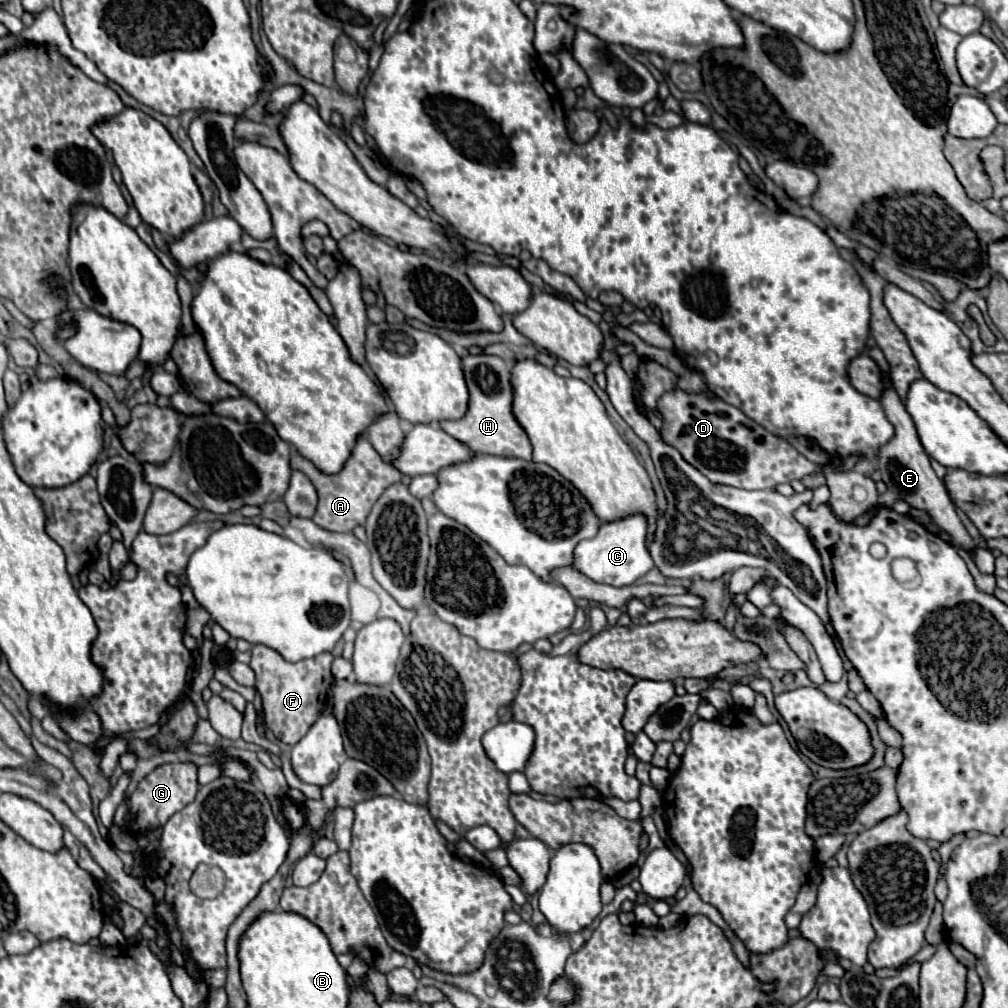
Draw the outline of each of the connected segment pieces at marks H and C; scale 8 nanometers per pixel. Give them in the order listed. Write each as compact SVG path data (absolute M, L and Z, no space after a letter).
M467 355L461 359L461 365L469 389L469 411L465 413L463 419L441 421L439 427L451 437L469 445L469 449L473 449L475 453L517 457L529 461L531 459L529 437L511 413L511 403L513 403L513 389L509 385L511 365L495 355Z
M641 513L627 515L625 519L615 519L603 523L599 533L585 539L575 549L575 569L597 583L607 583L613 587L625 587L643 577L653 569L653 559L647 551L647 519Z

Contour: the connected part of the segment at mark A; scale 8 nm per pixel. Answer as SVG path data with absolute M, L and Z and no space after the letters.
M359 437L349 461L345 463L343 471L337 475L323 475L321 471L315 469L311 461L307 461L301 455L291 457L291 467L303 471L311 479L313 487L317 489L319 501L317 501L317 511L313 515L313 521L323 529L339 531L339 533L349 533L353 531L353 527L363 525L373 503L379 499L381 491L385 491L385 487L401 479L401 473L395 467L383 463L383 459L377 455L377 451L371 447L371 443L365 437Z

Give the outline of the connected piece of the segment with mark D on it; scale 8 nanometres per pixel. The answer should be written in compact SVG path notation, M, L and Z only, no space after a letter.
M675 387L657 399L657 411L663 419L663 427L659 429L661 439L675 447L681 457L711 483L747 491L775 489L779 483L791 483L823 471L821 465L809 461L785 439L779 439L753 423L741 409L717 397L711 399L705 391L687 393L681 387Z

